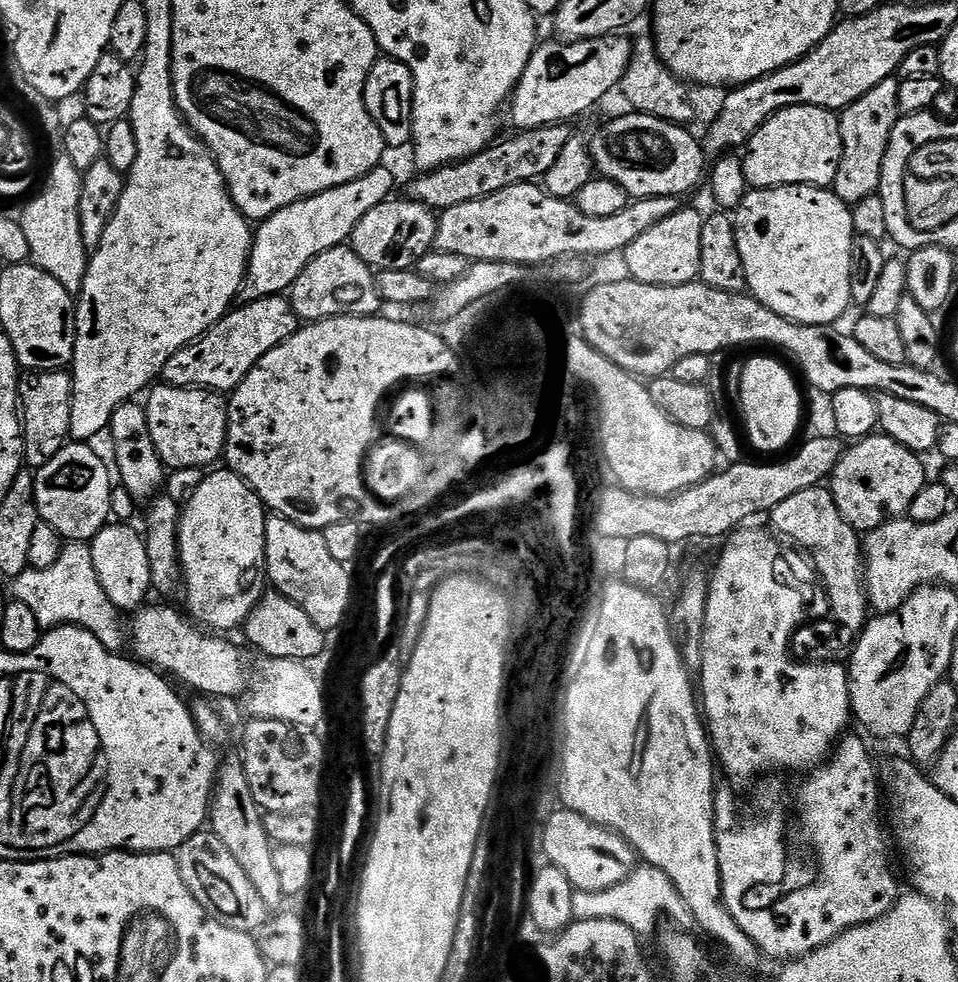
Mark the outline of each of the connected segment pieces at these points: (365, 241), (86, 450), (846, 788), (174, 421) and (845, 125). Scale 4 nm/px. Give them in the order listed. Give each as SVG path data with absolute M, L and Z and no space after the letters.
M389 198L374 206L362 222L352 231L350 246L377 273L386 270L415 269L423 256L433 251L436 242L436 225L438 216L425 204L418 204L407 198Z
M69 442L62 450L58 450L58 454L54 454L54 458L50 458L50 462L46 462L46 466L35 469L34 472L36 505L40 511L40 519L68 542L91 542L104 529L104 525L109 523L112 516L110 498L114 487L114 476L110 468L108 473L103 458L92 447L93 445L88 442Z
M845 735L828 759L807 774L799 778L776 774L765 779L752 796L756 817L744 816L740 820L735 794L724 786L716 789L716 849L724 901L730 914L734 914L734 922L754 938L765 957L788 962L808 956L846 930L882 918L901 895L880 825L882 789L878 764L872 761L867 746L852 735Z
M161 383L159 387L153 387L147 393L146 411L150 438L165 465L172 470L207 469L212 466L208 464L219 461L224 455L224 443L228 437L228 405L225 397L206 388L175 388L166 383Z
M895 75L888 76L839 113L844 153L838 166L834 191L836 197L846 205L855 206L880 191L882 166L890 134L902 115L898 106L899 89L900 80Z

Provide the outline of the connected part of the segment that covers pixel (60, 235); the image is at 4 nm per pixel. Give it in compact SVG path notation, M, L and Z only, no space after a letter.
M62 155L57 168L48 172L48 185L29 202L24 213L18 216L22 230L26 230L26 242L30 242L30 260L50 278L58 278L70 293L79 293L86 278L90 249L82 242L82 226L78 218L78 204L82 198L82 174Z

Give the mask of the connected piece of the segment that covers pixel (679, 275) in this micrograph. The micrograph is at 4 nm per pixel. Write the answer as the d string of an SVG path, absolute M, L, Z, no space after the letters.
M685 206L681 212L670 214L670 218L658 222L658 226L650 226L650 230L646 230L646 234L642 234L642 238L634 238L634 242L630 242L630 246L624 249L622 253L624 264L628 267L627 275L643 284L657 284L658 286L678 286L679 284L693 283L700 275L704 221L705 217L699 216L692 209L692 206Z

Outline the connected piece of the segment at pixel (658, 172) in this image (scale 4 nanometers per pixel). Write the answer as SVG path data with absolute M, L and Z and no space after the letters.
M629 111L627 115L628 116L620 116L617 120L610 121L609 124L593 138L593 140L590 140L593 169L595 169L603 179L614 182L618 186L622 186L622 190L626 190L629 197L632 198L663 198L665 196L683 197L685 195L684 192L694 191L695 188L699 186L700 179L702 179L703 176L705 179L706 176L706 164L704 168L704 156L706 157L706 152L702 147L701 141L699 139L695 140L695 138L688 133L689 129L687 127L678 124L671 124L670 122L659 120L653 116L642 116L638 112Z

